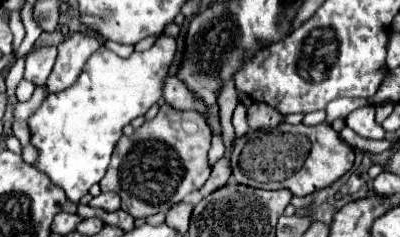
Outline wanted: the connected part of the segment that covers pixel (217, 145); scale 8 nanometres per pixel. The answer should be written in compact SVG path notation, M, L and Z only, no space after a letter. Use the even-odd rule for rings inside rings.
M213 132L213 138L211 138L211 150L209 150L209 164L215 164L219 158L223 158L225 154L225 142L221 138L221 134Z

